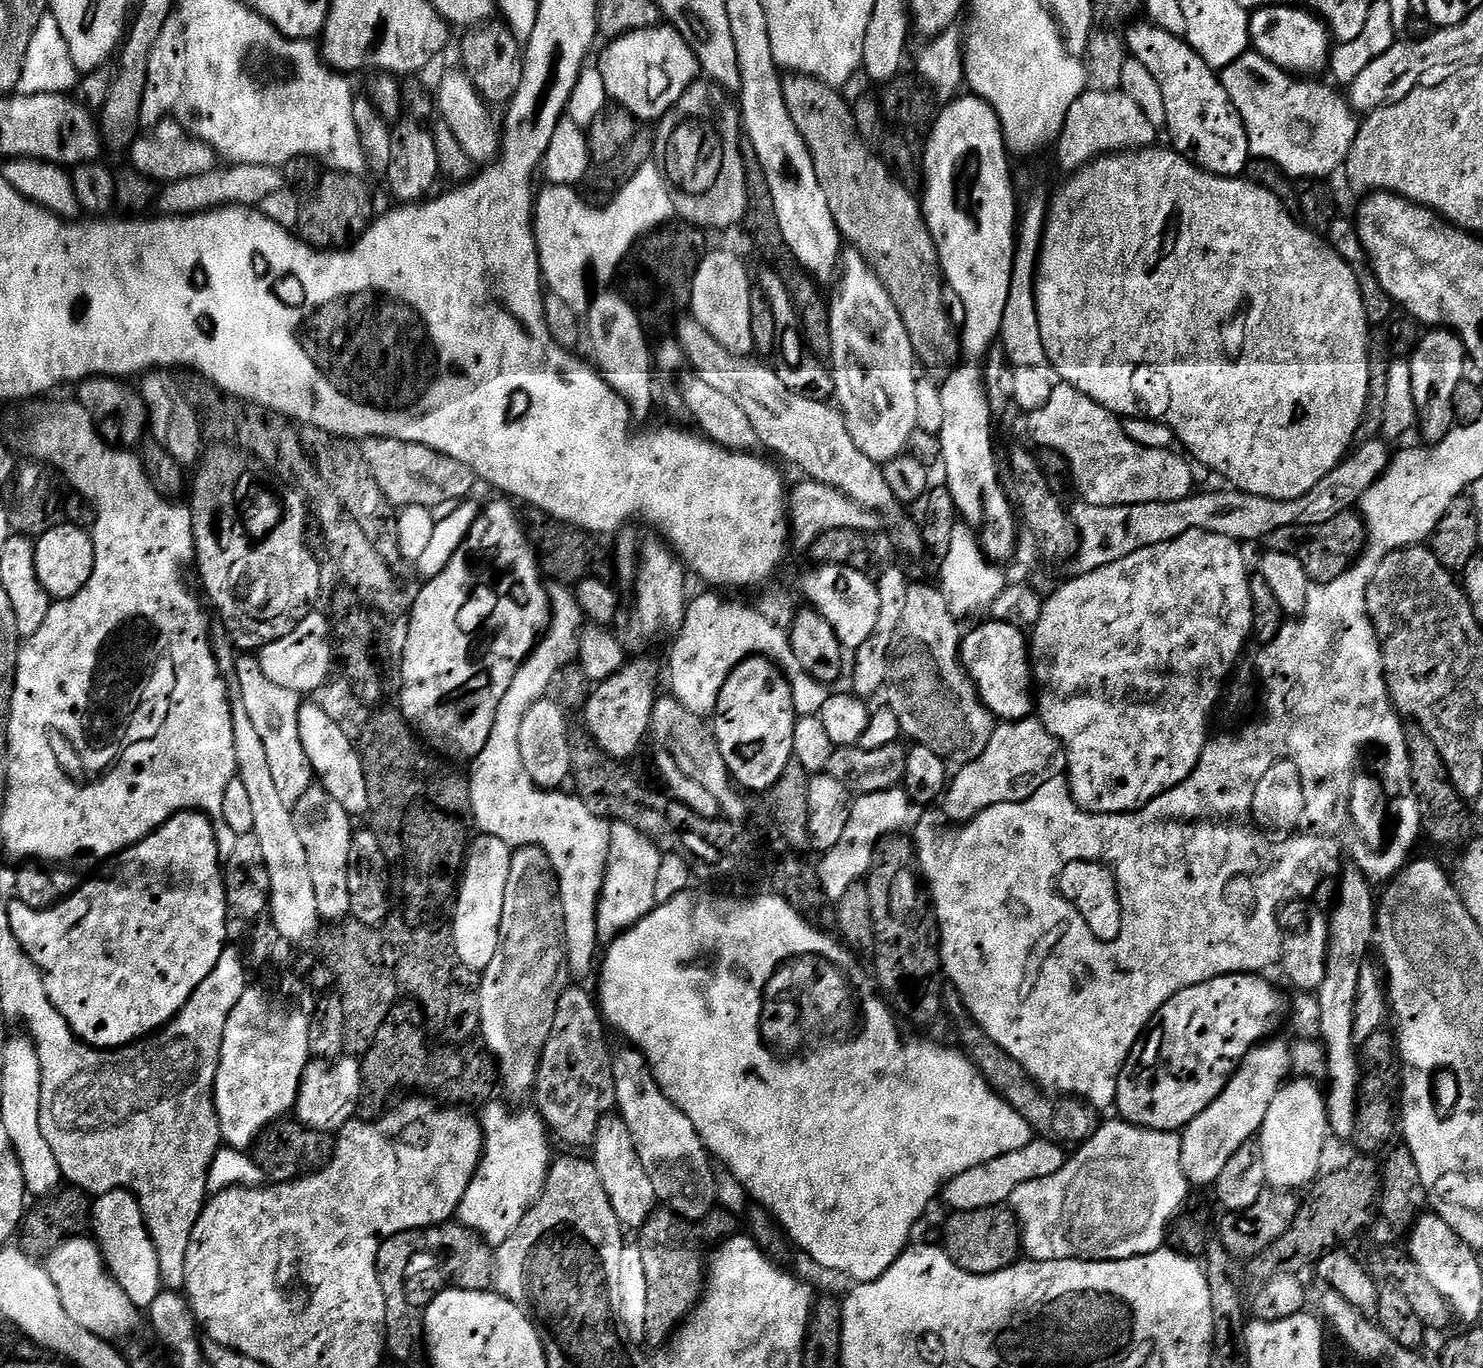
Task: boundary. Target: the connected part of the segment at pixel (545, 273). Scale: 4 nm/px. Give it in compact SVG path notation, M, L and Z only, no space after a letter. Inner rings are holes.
M652 162L642 166L628 185L603 206L589 202L575 187L566 184L544 186L534 200L534 227L542 280L547 291L558 294L558 298L563 298L576 312L587 313L590 303L588 267L596 271L600 280L610 279L615 272L617 275L638 241L669 223L673 216L671 190L659 167Z

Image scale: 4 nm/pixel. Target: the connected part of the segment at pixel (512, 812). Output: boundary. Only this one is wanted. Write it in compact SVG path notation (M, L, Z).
M555 582L547 585L548 589L548 604L552 607L552 621L548 623L548 631L544 633L540 638L540 643L536 645L536 649L533 650L527 658L522 662L522 666L518 670L518 674L514 674L514 682L510 682L510 690L506 690L505 696L502 698L502 702L498 702L498 714L494 717L494 724L490 730L490 738L485 742L482 751L477 753L472 767L473 772L470 772L469 786L471 790L472 798L472 818L475 827L479 829L483 835L493 836L494 838L502 838L502 842L506 842L513 849L518 848L540 848L550 858L552 863L552 869L556 871L556 881L560 883L560 901L562 902L562 914L564 915L564 944L566 945L566 954L564 955L565 961L568 966L569 977L576 982L584 982L584 979L588 975L593 975L594 969L598 964L598 952L596 956L596 944L598 945L598 902L600 901L600 895L602 894L602 886L604 885L604 879L606 878L606 870L608 869L608 855L610 854L610 834L612 833L612 824L607 820L598 818L598 814L590 814L590 810L581 801L580 797L575 794L569 794L567 796L564 790L549 790L547 788L539 788L535 782L530 778L530 774L526 774L526 766L522 766L522 750L518 746L518 730L522 726L522 718L526 718L526 710L530 710L530 706L534 706L538 701L545 699L549 695L550 689L556 683L556 676L560 673L560 670L567 664L573 663L577 659L580 650L580 633L584 631L586 627L586 617L584 611L578 606L576 601L575 591L567 584L557 584Z

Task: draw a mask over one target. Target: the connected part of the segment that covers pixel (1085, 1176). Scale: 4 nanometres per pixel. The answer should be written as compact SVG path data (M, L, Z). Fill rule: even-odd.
M1113 1118L1112 1121L1101 1123L1095 1134L1083 1141L1076 1153L1065 1159L1062 1170L1058 1174L1050 1174L1050 1178L1038 1178L1034 1182L1022 1182L1018 1190L1014 1190L1010 1207L1020 1221L1020 1238L1022 1252L1030 1260L1129 1260L1135 1256L1145 1256L1151 1252L1161 1251L1165 1247L1168 1235L1168 1224L1177 1212L1185 1207L1184 1199L1188 1196L1190 1185L1182 1170L1181 1137L1175 1132L1159 1132L1149 1128L1140 1128L1127 1120Z

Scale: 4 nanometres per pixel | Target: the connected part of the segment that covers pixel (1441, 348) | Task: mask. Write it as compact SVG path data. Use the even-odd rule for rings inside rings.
M1451 330L1425 331L1410 357L1418 432L1429 440L1429 445L1439 444L1454 426L1454 390L1458 390L1458 382L1465 379L1464 360L1466 364L1464 343Z

